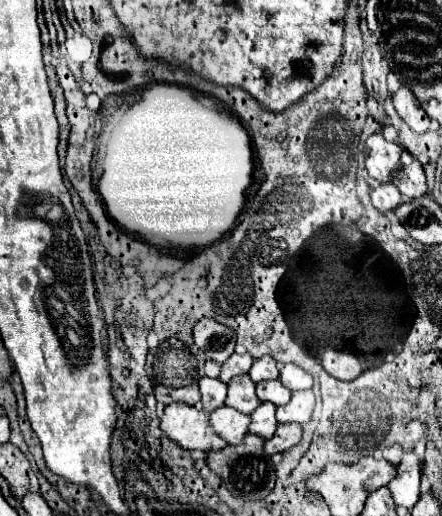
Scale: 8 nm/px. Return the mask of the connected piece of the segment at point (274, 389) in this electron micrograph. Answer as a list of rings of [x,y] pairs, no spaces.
[[[265,380],[257,384],[257,396],[261,402],[273,402],[275,406],[285,406],[291,400],[291,390],[279,380]]]

